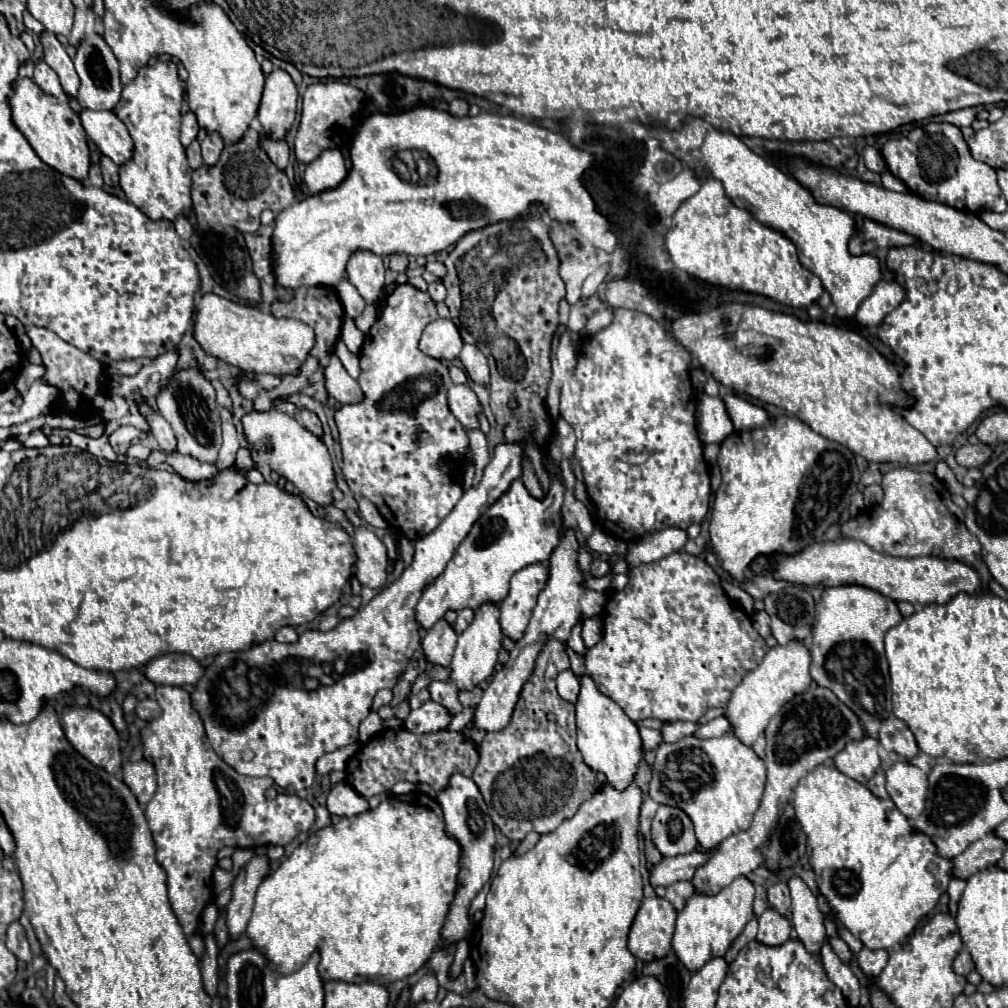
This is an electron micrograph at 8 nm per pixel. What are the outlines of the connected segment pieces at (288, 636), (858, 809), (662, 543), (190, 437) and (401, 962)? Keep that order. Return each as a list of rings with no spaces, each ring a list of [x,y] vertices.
[[[283,627],[275,633],[275,639],[281,641],[281,643],[295,643],[297,641],[297,629],[295,627]]]
[[[819,765],[801,777],[793,791],[793,809],[811,847],[811,867],[819,893],[827,897],[833,919],[847,927],[867,949],[891,949],[897,945],[915,931],[919,921],[933,911],[939,897],[945,893],[953,863],[937,853],[933,839],[913,829],[891,799],[871,795],[863,785],[845,777],[835,767]]]
[[[667,527],[659,533],[653,533],[649,539],[639,539],[629,545],[627,557],[631,567],[641,563],[657,561],[669,553],[681,551],[687,543],[687,533],[681,527]]]
[[[195,367],[175,373],[165,389],[157,395],[157,409],[175,431],[179,453],[189,453],[197,461],[215,463],[217,451],[221,447],[221,419],[211,381],[207,381]]]
[[[387,797],[385,801],[379,803],[379,807],[369,809],[365,813],[353,815],[353,817],[343,817],[339,819],[335,825],[323,827],[317,833],[313,833],[305,843],[301,843],[299,847],[295,847],[295,851],[287,857],[285,863],[281,863],[273,873],[269,873],[261,883],[259,889],[255,893],[255,907],[253,907],[253,915],[247,923],[247,937],[253,941],[253,947],[259,949],[269,961],[273,961],[277,965],[277,969],[281,973],[293,973],[295,969],[299,969],[307,957],[319,949],[321,953],[321,961],[319,961],[319,975],[323,981],[329,979],[341,979],[341,981],[353,981],[355,977],[363,977],[367,981],[375,981],[377,985],[389,985],[397,979],[405,979],[409,975],[413,975],[417,969],[421,969],[429,955],[439,947],[441,943],[441,929],[445,925],[445,917],[449,913],[449,903],[457,893],[457,875],[459,875],[459,865],[461,863],[461,845],[457,839],[449,837],[443,825],[443,817],[439,813],[435,813],[429,807],[419,807],[407,801],[401,801],[401,797]]]

